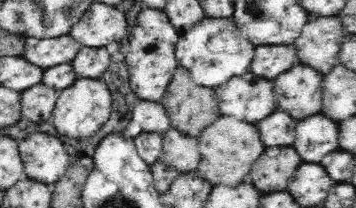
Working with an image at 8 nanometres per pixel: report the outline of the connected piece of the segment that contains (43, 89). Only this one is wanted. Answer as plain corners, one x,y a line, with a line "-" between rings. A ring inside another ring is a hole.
37,84
21,91
22,116
31,122
47,121
51,118
58,94
45,84

